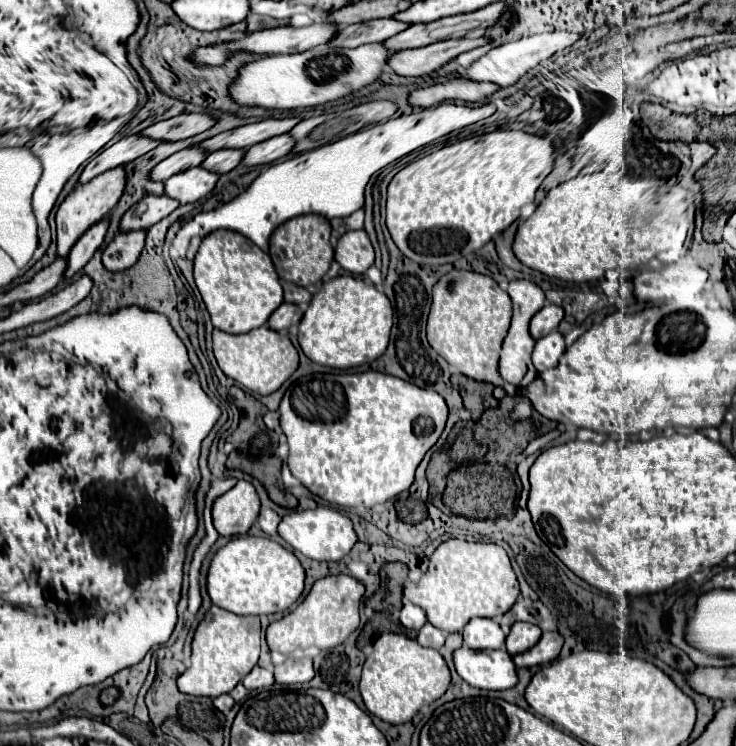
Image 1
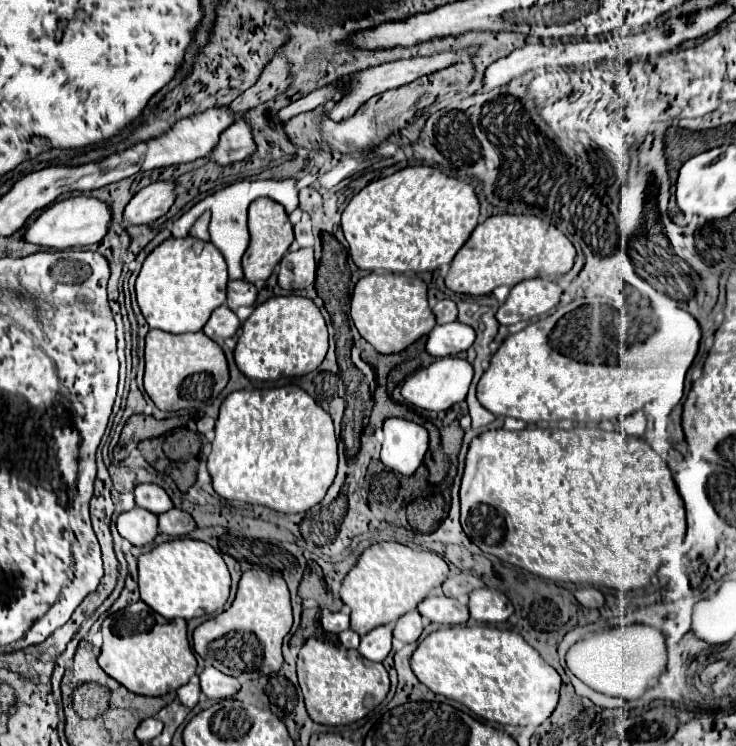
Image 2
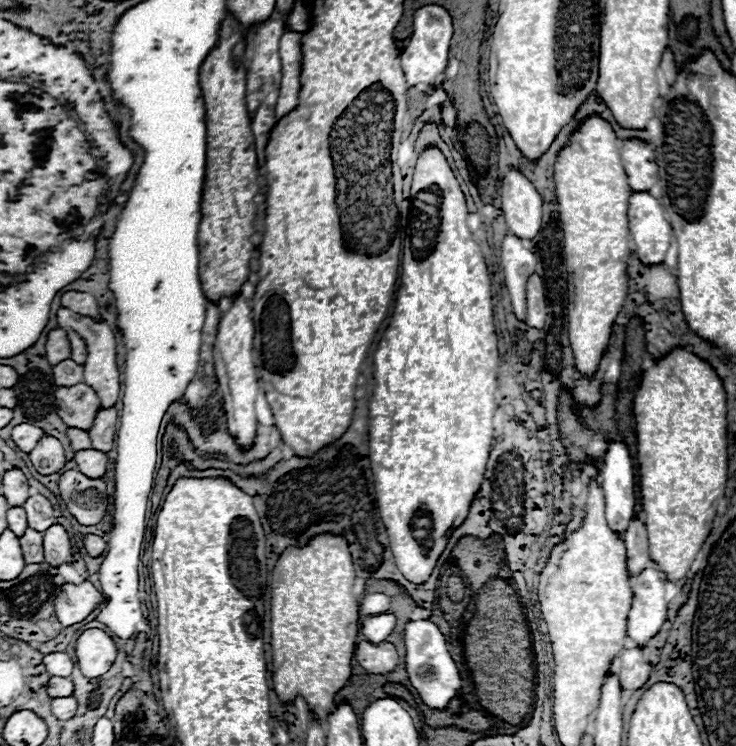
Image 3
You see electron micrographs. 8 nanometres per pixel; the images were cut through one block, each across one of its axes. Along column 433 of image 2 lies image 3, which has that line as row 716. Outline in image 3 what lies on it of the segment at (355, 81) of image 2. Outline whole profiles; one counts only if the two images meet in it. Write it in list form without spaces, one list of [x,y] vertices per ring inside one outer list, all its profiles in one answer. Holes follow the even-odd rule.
[[[68,696],[68,698],[52,698],[52,714],[58,718],[58,720],[68,720],[76,714],[78,710],[78,704],[76,704],[76,698],[74,696]]]

